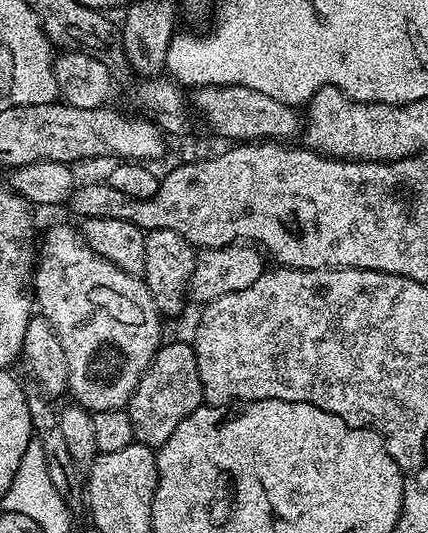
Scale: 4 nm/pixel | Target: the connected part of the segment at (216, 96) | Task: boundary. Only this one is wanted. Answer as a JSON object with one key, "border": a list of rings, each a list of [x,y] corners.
{"border":[[[209,84],[203,88],[194,88],[192,94],[193,111],[198,111],[210,123],[212,131],[227,136],[230,142],[266,142],[271,138],[290,142],[297,132],[299,135],[304,124],[303,117],[295,105],[276,102],[276,98],[260,94],[260,90],[248,90],[248,86]]]}

